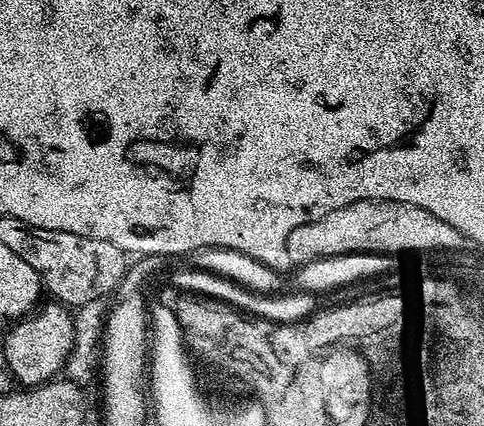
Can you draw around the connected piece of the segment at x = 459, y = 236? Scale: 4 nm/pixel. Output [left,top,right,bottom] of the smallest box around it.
[284,195,466,269]

